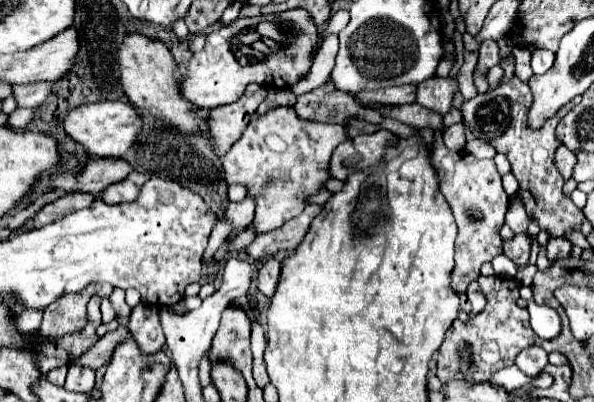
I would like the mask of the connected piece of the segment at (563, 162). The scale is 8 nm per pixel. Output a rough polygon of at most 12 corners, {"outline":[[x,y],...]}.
{"outline":[[562,145],[555,151],[555,165],[565,181],[571,179],[575,154]]}

